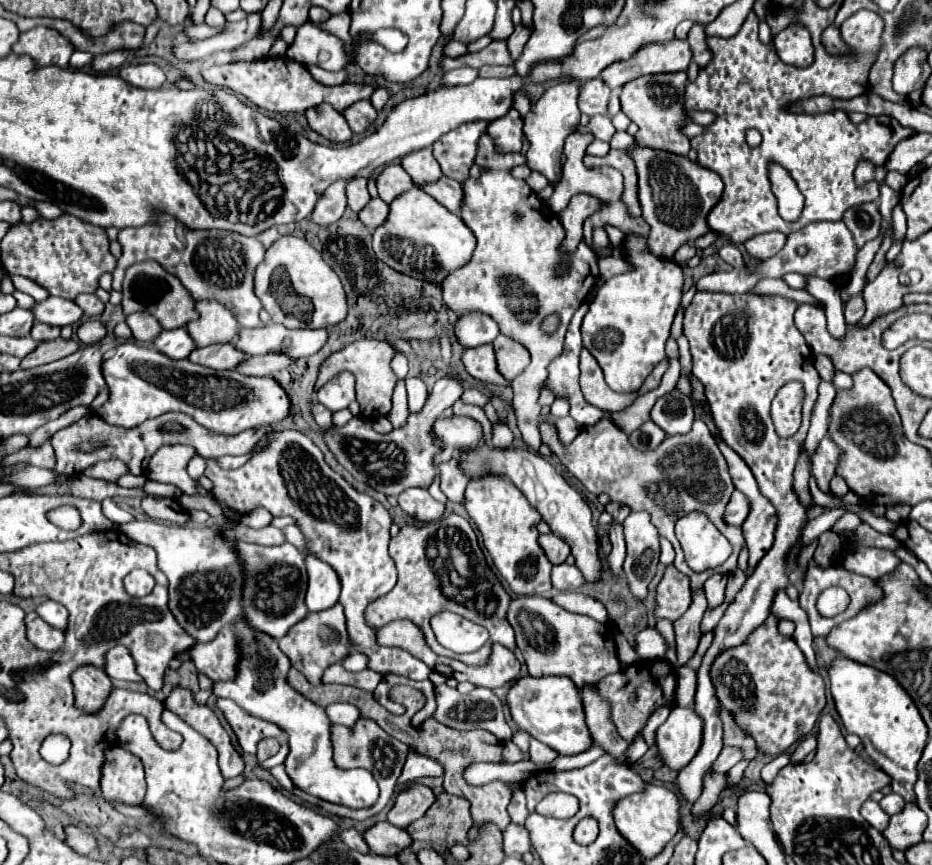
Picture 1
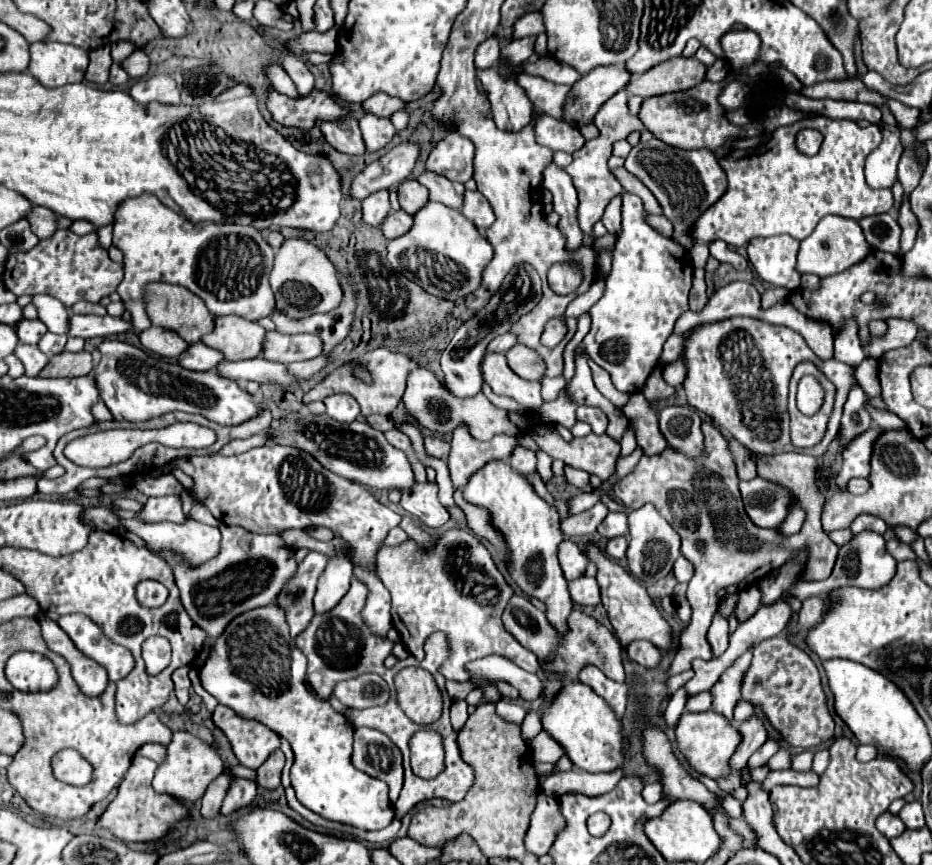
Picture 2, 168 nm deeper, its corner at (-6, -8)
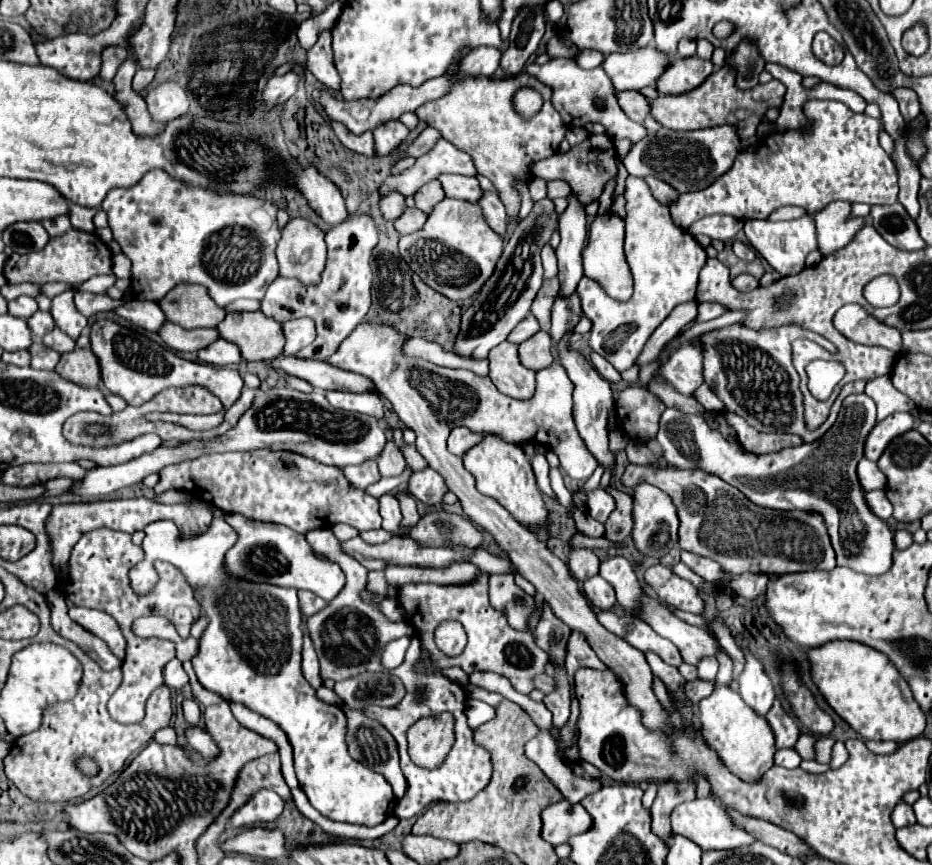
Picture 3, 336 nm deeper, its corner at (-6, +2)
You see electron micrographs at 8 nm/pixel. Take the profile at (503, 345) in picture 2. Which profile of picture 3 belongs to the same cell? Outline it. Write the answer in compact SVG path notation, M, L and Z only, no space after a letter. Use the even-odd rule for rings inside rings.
M530 315L530 317L526 317L526 321L520 321L520 323L512 329L512 333L510 333L508 341L516 343L516 345L520 345L520 343L522 343L522 341L526 341L528 337L532 337L538 329L540 329L540 327L538 327L538 321Z

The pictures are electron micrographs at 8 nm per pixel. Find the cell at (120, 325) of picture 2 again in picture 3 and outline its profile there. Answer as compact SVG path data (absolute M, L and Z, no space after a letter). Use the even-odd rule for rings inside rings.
M132 299L126 305L114 309L114 313L126 319L128 323L134 323L148 331L156 331L166 321L166 317L162 317L162 309L158 307L158 303L152 303L152 301Z

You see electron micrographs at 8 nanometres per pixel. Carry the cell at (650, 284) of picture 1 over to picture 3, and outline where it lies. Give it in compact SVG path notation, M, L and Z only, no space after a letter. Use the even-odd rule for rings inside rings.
M640 177L626 179L624 253L634 277L634 295L628 303L614 301L594 279L582 277L578 283L582 311L592 321L590 347L620 373L636 363L648 337L676 305L694 301L698 273L707 259L698 241L672 223L668 207L652 197L648 185Z

